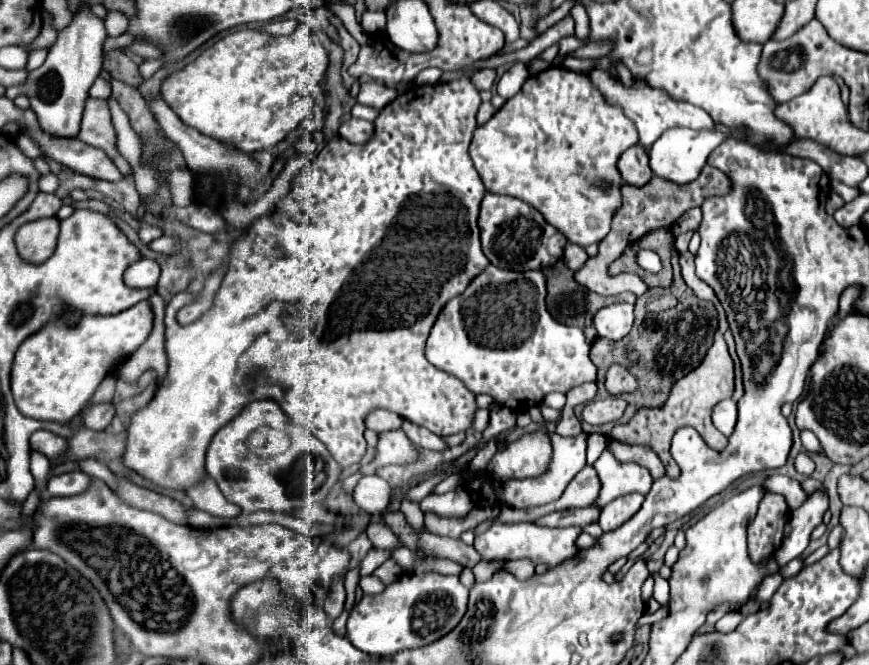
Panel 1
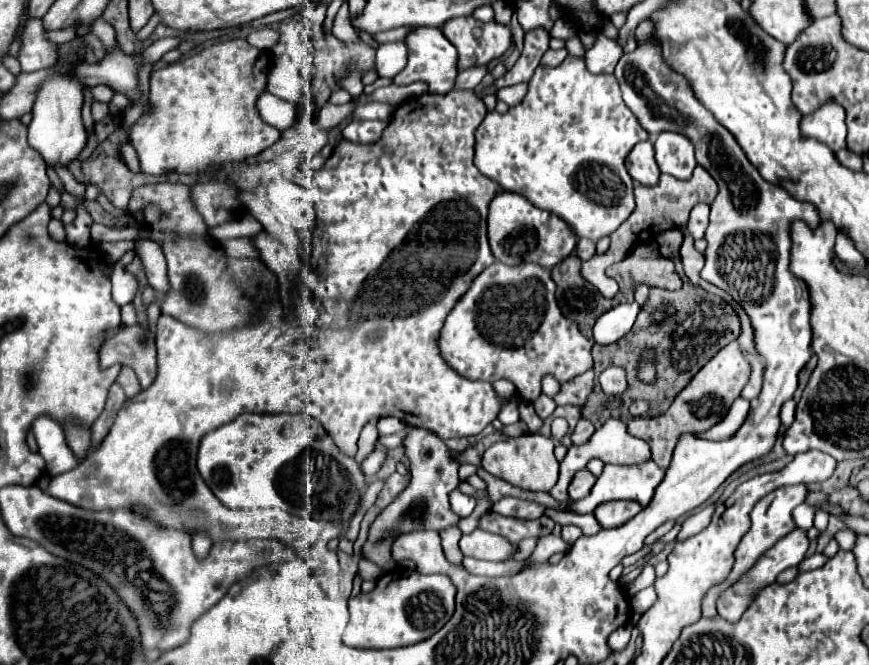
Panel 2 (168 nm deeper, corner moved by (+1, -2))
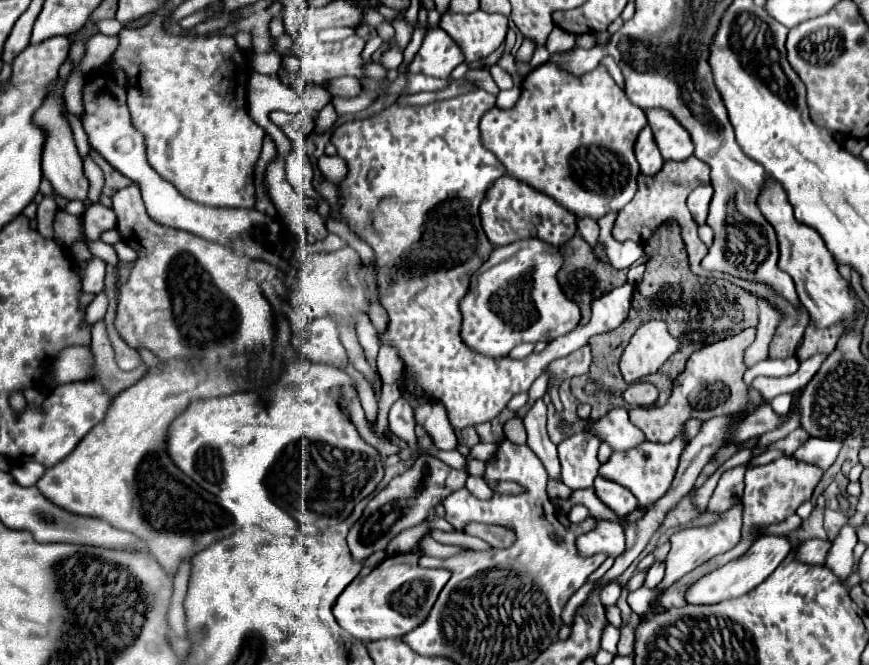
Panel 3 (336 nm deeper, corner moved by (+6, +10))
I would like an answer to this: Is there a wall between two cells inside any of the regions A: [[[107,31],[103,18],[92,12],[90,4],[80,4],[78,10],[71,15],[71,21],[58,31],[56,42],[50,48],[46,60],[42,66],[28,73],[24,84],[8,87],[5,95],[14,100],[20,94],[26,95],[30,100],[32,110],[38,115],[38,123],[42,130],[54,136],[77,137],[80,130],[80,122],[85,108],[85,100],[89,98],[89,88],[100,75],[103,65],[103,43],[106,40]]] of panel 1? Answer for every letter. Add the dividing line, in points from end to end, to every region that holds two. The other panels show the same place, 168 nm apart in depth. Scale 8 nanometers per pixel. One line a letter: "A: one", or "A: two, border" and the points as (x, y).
A: one

